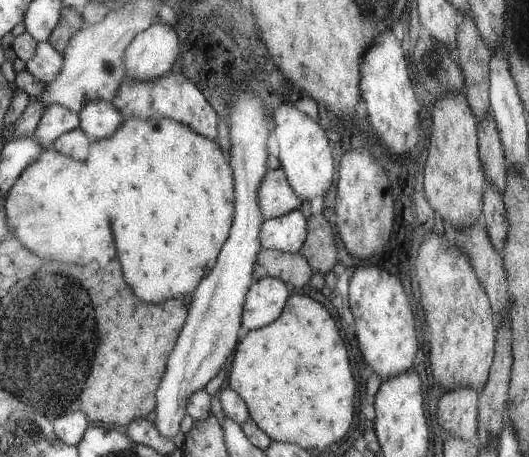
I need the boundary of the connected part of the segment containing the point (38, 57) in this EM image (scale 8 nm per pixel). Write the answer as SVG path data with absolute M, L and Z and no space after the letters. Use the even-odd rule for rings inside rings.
M47 40L38 41L34 54L24 64L24 70L41 83L47 83L56 76L61 64L61 54L53 46Z

